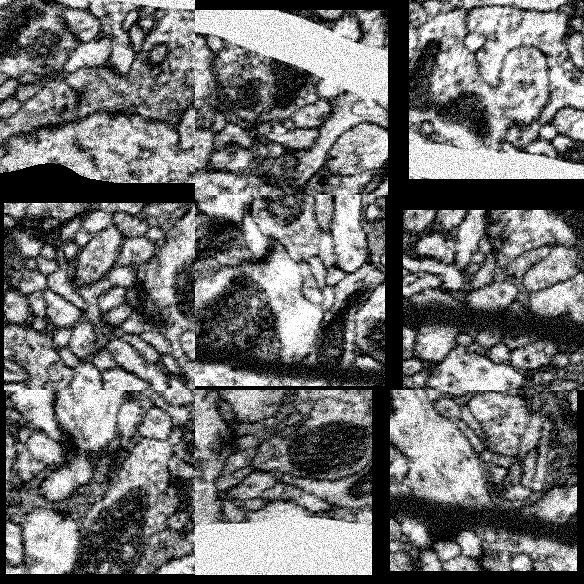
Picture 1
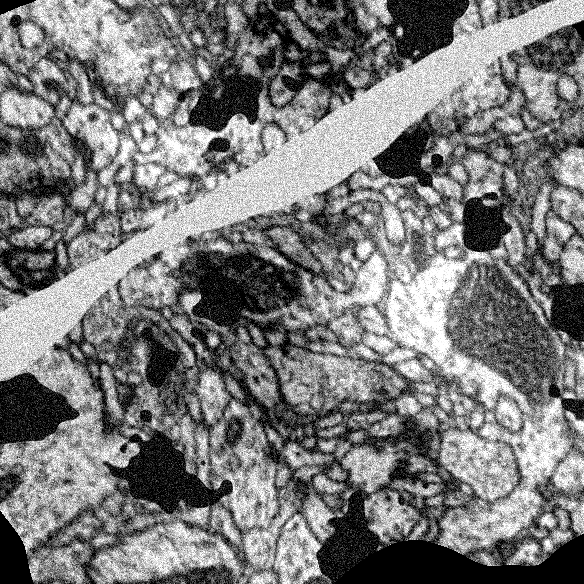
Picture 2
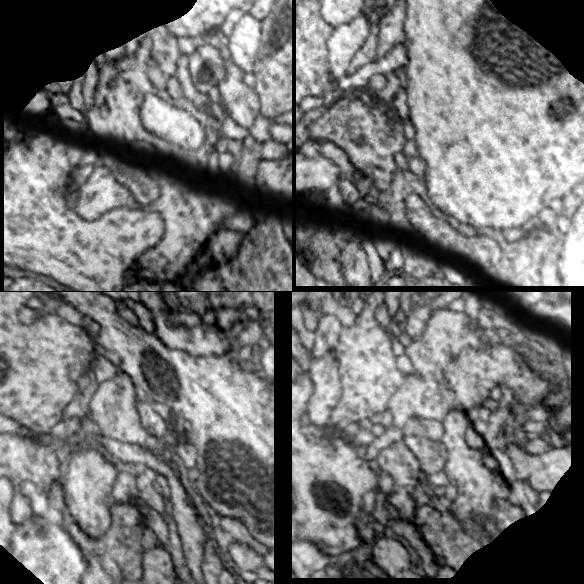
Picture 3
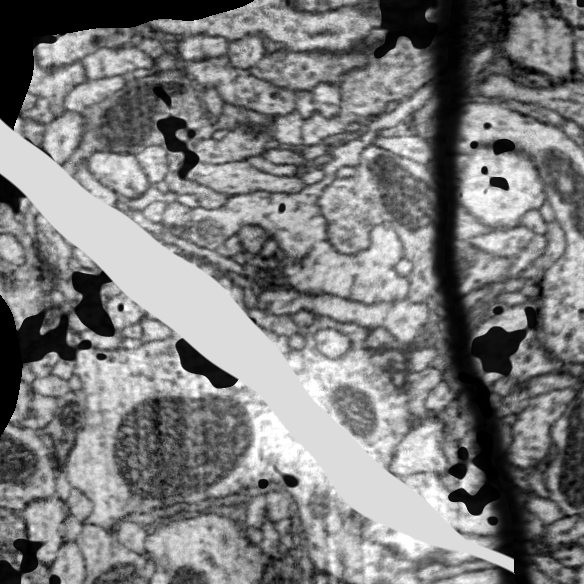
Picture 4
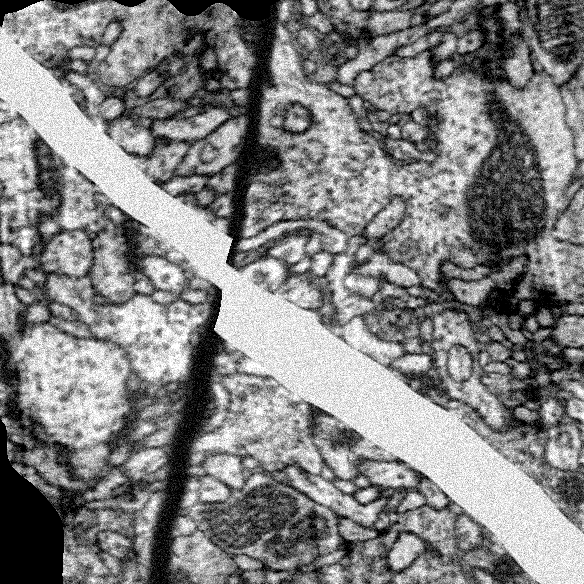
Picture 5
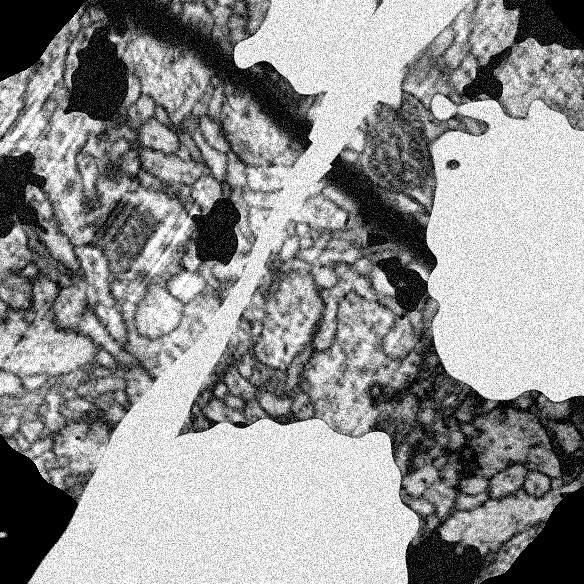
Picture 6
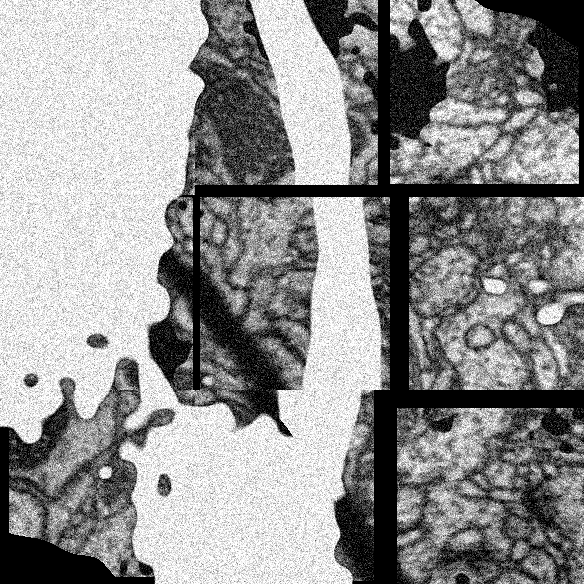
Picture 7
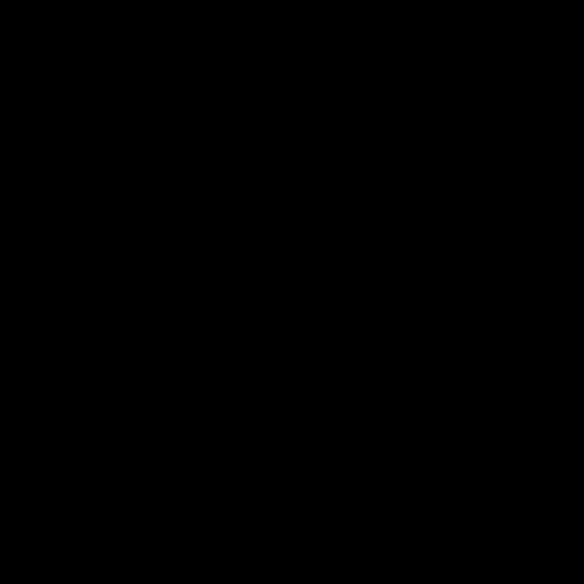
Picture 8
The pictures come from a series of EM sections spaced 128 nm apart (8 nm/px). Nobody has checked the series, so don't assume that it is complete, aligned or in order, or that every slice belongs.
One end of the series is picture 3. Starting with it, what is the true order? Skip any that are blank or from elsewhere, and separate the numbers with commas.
3, 2, 7, 6, 5, 1, 4

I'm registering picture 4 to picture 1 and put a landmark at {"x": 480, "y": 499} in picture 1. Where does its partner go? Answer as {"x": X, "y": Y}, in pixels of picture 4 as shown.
{"x": 301, "y": 505}

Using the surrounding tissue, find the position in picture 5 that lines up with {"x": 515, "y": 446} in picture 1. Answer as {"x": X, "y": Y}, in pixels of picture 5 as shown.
{"x": 404, "y": 107}

